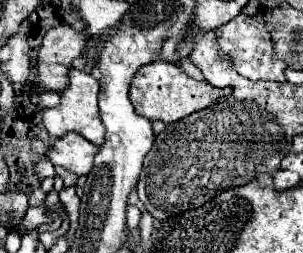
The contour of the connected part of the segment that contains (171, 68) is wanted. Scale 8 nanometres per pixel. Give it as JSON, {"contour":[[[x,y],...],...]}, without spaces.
{"contour":[[[156,59],[150,65],[144,65],[138,69],[138,73],[132,79],[130,85],[130,101],[134,109],[150,119],[150,121],[164,121],[164,123],[174,123],[194,111],[200,111],[214,101],[218,101],[222,95],[228,95],[232,89],[216,89],[208,81],[196,81],[184,73],[180,65],[174,65],[172,61],[162,61]]]}

